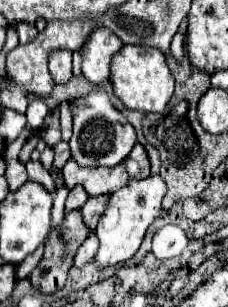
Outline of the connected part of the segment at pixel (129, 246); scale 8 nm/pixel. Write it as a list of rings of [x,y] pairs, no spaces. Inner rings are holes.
[[[158,174],[148,176],[144,180],[132,180],[126,186],[122,186],[118,192],[108,194],[106,210],[102,212],[98,226],[96,226],[96,236],[100,240],[100,246],[98,246],[94,264],[98,268],[116,266],[120,262],[130,260],[138,252],[148,226],[160,214],[160,202],[162,202],[164,194],[166,194],[166,184]]]

